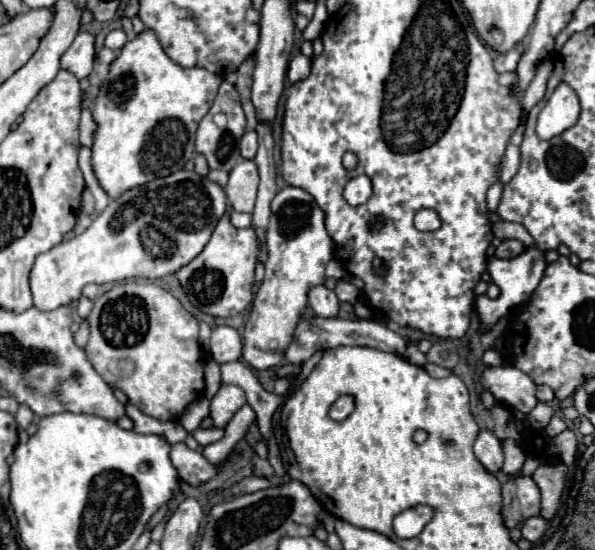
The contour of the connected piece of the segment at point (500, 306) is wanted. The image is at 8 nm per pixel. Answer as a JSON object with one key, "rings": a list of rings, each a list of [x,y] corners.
{"rings":[[[525,249],[521,255],[517,255],[513,259],[497,259],[497,257],[491,257],[487,271],[489,271],[493,283],[499,285],[501,295],[499,295],[499,299],[490,299],[487,295],[481,295],[477,297],[477,301],[475,300],[475,311],[477,311],[479,321],[481,321],[481,329],[479,331],[485,333],[485,331],[493,329],[493,325],[501,317],[505,317],[505,315],[521,309],[523,305],[527,305],[529,297],[533,295],[533,291],[537,289],[537,285],[539,285],[539,281],[543,277],[545,267],[547,267],[545,255],[539,249]]]}

